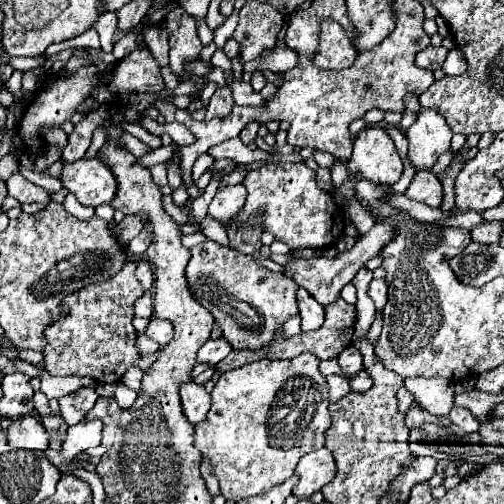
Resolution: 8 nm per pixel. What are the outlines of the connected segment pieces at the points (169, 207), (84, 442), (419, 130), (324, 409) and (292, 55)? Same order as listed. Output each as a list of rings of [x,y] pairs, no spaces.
[[[163,195],[162,203],[165,211],[179,224],[187,224],[189,222],[189,214],[185,210],[181,210],[176,206],[171,195]]]
[[[82,420],[68,428],[68,436],[62,444],[62,450],[46,450],[48,460],[54,466],[70,466],[72,460],[78,460],[78,454],[98,446],[102,440],[102,422],[100,420]]]
[[[426,108],[418,112],[416,122],[406,132],[406,138],[410,144],[408,158],[412,160],[416,170],[430,170],[436,164],[440,152],[450,150],[452,130],[436,108]]]
[[[304,352],[290,360],[250,362],[218,378],[208,420],[194,428],[194,444],[210,458],[226,500],[238,502],[268,492],[294,474],[304,454],[324,446],[330,398],[318,364],[314,354]]]
[[[278,40],[278,46],[264,58],[256,58],[252,62],[244,64],[244,72],[254,72],[254,70],[272,70],[272,72],[286,72],[294,68],[298,62],[296,52],[288,50],[284,40]]]

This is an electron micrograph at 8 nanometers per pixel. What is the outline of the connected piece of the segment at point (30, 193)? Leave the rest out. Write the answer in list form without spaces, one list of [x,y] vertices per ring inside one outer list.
[[[20,172],[12,174],[6,180],[6,186],[8,186],[8,196],[16,198],[20,204],[32,204],[32,202],[48,204],[50,202],[50,196],[46,194],[46,190],[42,190],[40,186],[28,182]]]

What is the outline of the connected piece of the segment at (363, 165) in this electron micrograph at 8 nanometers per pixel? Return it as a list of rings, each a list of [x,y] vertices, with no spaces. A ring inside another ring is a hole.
[[[368,126],[354,138],[348,168],[356,180],[392,186],[402,176],[402,158],[382,126]]]

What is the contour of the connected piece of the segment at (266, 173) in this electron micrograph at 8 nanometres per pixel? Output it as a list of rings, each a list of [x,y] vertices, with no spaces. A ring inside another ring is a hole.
[[[304,162],[266,164],[260,170],[252,170],[244,184],[248,188],[248,198],[244,208],[234,216],[236,224],[250,220],[262,208],[268,208],[268,212],[264,212],[264,230],[272,232],[276,240],[288,244],[292,252],[306,248],[320,250],[334,244],[334,240],[342,234],[340,208],[334,204],[328,192],[318,188],[316,172]]]

